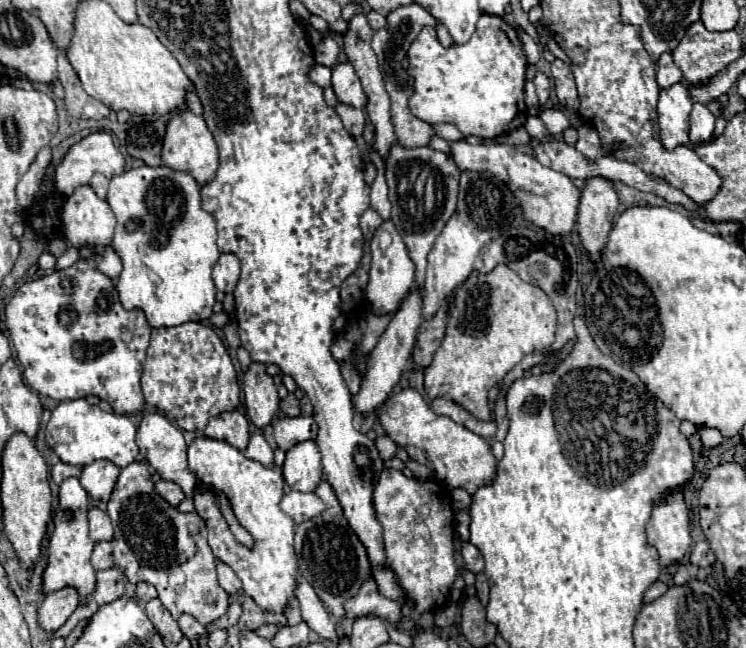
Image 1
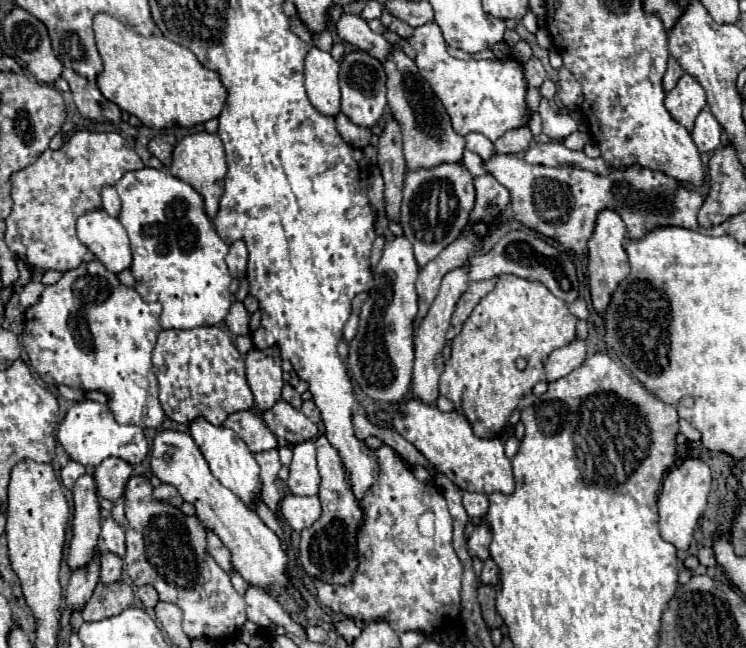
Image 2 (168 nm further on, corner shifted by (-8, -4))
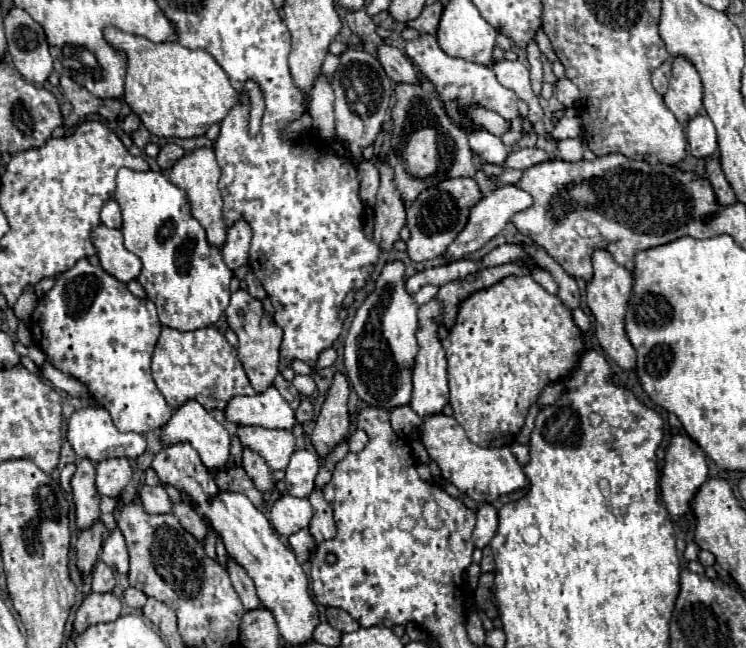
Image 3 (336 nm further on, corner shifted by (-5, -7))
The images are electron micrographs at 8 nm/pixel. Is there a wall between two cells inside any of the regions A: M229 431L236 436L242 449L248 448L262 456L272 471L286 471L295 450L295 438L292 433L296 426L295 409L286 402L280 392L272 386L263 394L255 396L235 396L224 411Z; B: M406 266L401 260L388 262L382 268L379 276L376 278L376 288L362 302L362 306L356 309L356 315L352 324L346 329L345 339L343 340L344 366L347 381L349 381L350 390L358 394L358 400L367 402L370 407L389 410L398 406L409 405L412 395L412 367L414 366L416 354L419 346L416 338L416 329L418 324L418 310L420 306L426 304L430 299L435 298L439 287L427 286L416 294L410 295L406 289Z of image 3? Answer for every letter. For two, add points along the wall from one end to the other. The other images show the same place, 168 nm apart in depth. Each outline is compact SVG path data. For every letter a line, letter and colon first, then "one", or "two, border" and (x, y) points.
A: two, border (228, 424), (260, 425), (269, 429), (291, 431)
B: one

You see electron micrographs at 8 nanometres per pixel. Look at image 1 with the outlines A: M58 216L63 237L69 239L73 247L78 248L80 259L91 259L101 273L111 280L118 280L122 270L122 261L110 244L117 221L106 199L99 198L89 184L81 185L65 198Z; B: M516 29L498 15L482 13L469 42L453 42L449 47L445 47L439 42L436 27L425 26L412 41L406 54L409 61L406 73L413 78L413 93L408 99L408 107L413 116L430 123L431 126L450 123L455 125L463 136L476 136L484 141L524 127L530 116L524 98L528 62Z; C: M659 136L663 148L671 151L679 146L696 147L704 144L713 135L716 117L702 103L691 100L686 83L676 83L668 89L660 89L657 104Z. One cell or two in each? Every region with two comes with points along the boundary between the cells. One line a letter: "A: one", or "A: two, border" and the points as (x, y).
A: two, border (109, 244), (85, 243), (78, 248)
B: one
C: two, border (694, 103), (688, 114), (688, 137), (693, 146)

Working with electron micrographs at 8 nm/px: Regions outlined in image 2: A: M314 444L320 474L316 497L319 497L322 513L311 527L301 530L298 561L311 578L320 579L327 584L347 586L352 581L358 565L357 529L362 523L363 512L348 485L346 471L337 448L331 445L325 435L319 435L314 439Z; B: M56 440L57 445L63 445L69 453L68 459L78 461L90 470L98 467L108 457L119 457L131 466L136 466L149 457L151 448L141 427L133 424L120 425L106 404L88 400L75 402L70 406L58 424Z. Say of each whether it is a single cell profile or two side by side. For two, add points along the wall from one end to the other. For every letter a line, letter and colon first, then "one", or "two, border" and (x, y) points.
A: one
B: one

